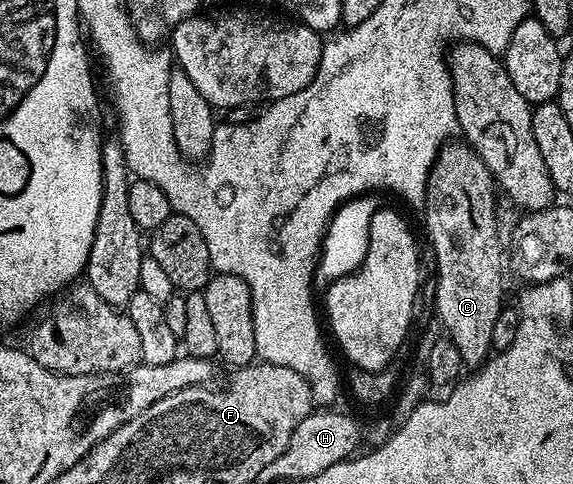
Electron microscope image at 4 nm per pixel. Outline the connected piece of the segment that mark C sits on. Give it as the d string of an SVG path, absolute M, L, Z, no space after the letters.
M453 139L442 145L433 160L425 184L425 229L433 244L433 257L437 260L437 317L446 329L448 340L455 343L462 362L476 371L491 356L491 331L503 307L501 301L501 233L497 230L497 201L493 198L495 182L483 159L464 140Z

